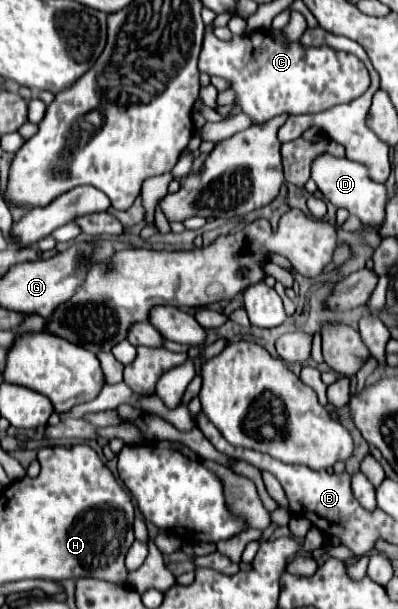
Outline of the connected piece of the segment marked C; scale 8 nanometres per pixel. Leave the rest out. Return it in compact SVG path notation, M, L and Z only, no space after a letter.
M207 30L199 70L225 78L237 94L235 105L241 107L255 126L279 114L321 112L361 96L369 86L367 68L357 56L337 52L329 46L303 46L299 40L291 42L283 32L281 40L277 40L273 32L263 30L231 36L227 42Z

